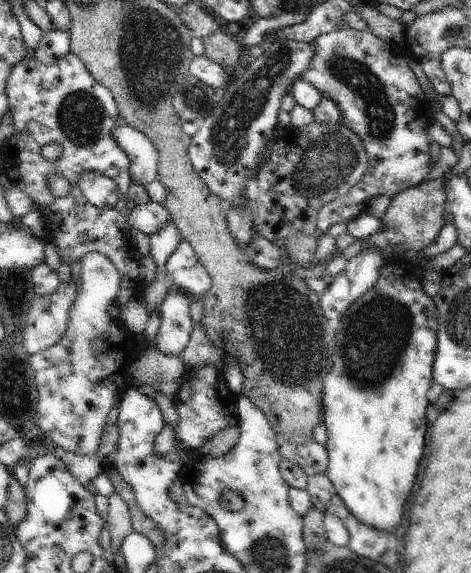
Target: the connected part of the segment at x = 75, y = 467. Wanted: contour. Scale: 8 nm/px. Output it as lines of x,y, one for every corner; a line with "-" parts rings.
62,450
59,454
67,470
79,481
79,484
95,494
96,488
92,480
101,471
105,471
103,461
96,456
80,455
75,451

